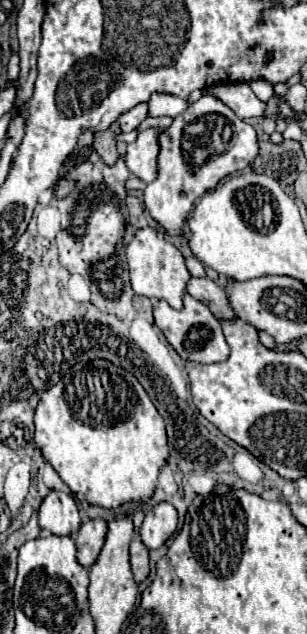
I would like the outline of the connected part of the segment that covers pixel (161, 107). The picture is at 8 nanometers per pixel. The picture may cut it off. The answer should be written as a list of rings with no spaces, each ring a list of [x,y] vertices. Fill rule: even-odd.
[[[154,94],[150,98],[150,116],[178,116],[188,108],[188,102],[172,94]]]

